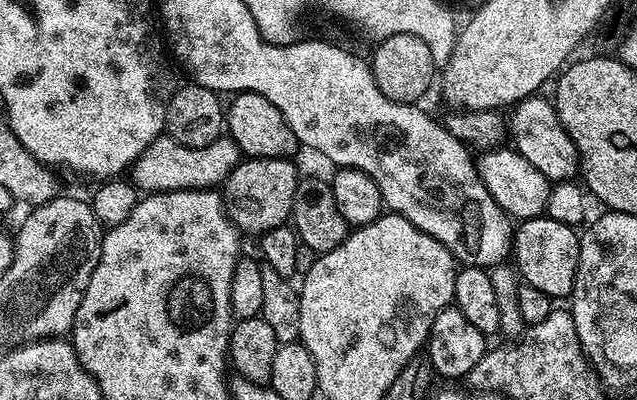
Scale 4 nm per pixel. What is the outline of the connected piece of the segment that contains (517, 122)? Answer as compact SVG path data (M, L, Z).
M534 94L512 105L507 116L507 136L512 147L523 154L523 158L527 158L527 162L531 162L539 174L546 176L550 182L569 182L579 172L577 147L571 142L567 130L563 130L552 103L543 97L544 95Z

